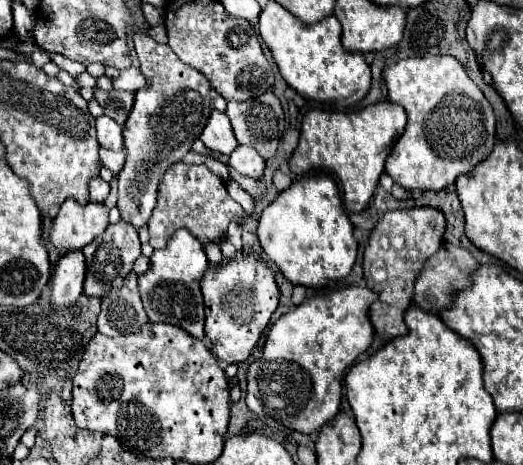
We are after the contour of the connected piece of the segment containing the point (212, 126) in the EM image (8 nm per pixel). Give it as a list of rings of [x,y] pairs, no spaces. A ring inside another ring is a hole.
[[[212,111],[200,139],[208,149],[224,155],[230,155],[238,147],[238,141],[232,133],[230,119],[226,117],[226,113],[220,113],[220,111]]]

